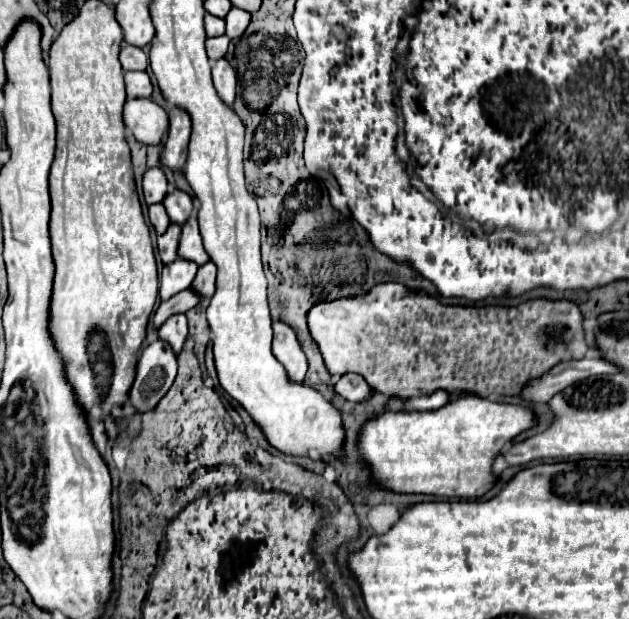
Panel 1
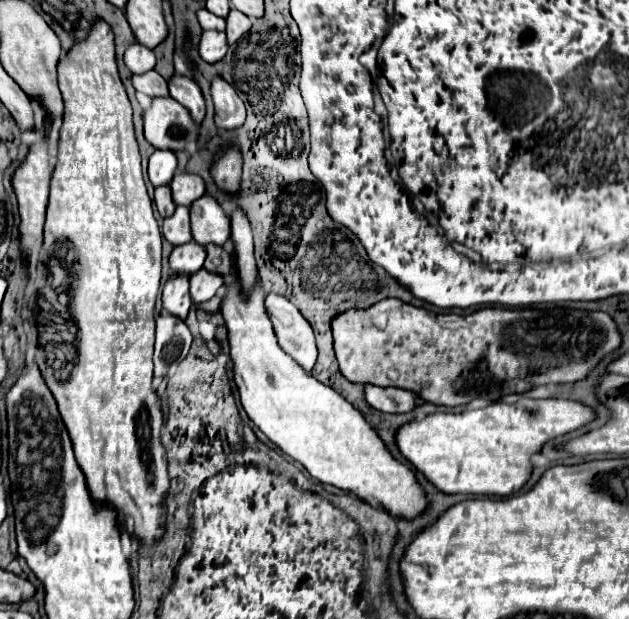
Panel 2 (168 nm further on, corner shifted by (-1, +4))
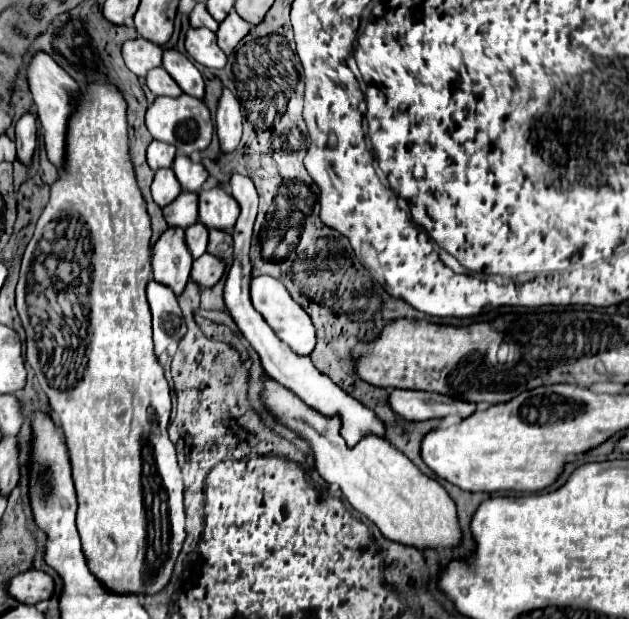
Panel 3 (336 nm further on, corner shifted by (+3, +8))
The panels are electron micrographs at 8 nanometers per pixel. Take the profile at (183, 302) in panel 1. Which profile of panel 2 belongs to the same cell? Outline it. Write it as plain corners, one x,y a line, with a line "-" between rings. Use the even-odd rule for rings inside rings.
201,268
199,272
195,272
189,278
189,282
191,282
189,294
191,294
191,300
195,304
201,304
201,302
213,298
215,292
223,286
223,278
217,276
217,274
213,274
213,272
207,272
205,268

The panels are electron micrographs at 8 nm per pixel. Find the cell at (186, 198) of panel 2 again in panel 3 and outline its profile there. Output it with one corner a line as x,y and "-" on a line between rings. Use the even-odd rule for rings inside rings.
177,156
173,162
173,170
177,180
181,182
181,188
185,192
199,192
201,184
207,180
207,170
203,168
203,164
195,164
191,162
189,156

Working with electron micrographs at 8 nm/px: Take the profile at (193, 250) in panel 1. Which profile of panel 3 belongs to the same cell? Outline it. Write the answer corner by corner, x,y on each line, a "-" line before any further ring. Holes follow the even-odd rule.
215,186
207,192
199,192
199,220
207,228
231,230
237,222
239,212
241,208
237,200
221,186

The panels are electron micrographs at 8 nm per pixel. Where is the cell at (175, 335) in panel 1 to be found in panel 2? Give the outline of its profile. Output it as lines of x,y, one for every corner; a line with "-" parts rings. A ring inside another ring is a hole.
169,276
167,284
163,286
163,312
185,320
189,308
189,276

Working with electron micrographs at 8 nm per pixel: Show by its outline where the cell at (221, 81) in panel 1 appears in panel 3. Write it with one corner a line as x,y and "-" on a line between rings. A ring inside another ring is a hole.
225,88
223,96
219,100
219,108
217,108
217,116
215,116
215,124
217,124
217,138
219,138
219,146
221,152
233,152
241,140
241,106
237,102
237,98

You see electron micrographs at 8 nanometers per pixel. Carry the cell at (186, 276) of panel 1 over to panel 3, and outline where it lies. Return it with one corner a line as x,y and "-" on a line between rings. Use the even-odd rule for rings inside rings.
195,222
185,232
187,232
185,240
187,240
189,252
193,254
193,258
199,258
205,252
205,248
207,248
207,234
209,234
209,230
205,228
205,224

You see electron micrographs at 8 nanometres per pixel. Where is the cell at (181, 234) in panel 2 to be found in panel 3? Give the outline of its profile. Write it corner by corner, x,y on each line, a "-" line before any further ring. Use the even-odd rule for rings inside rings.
181,192
181,196
177,196
177,200
173,200
173,204
163,208
167,224
187,228
189,224
197,222
197,218
199,218
197,204
199,204
199,198
195,192

